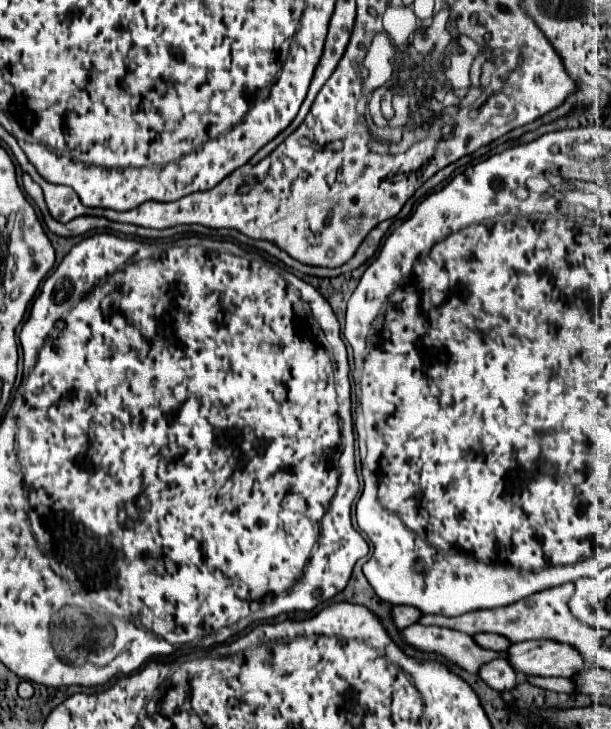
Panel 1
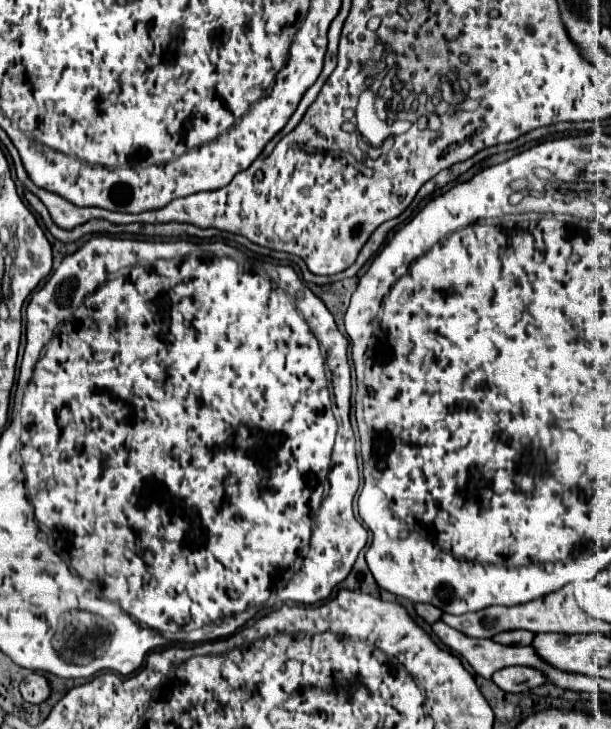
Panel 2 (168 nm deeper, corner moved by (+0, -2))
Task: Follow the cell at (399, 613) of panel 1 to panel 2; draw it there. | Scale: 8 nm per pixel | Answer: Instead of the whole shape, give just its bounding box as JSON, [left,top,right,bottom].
[416,604,442,624]

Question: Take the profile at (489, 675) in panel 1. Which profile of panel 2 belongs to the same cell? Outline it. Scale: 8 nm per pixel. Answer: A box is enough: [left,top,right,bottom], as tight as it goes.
[492,666,546,692]

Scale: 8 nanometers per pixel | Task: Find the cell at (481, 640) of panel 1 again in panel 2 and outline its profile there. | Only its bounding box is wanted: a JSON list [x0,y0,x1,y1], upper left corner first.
[494,630,536,646]

